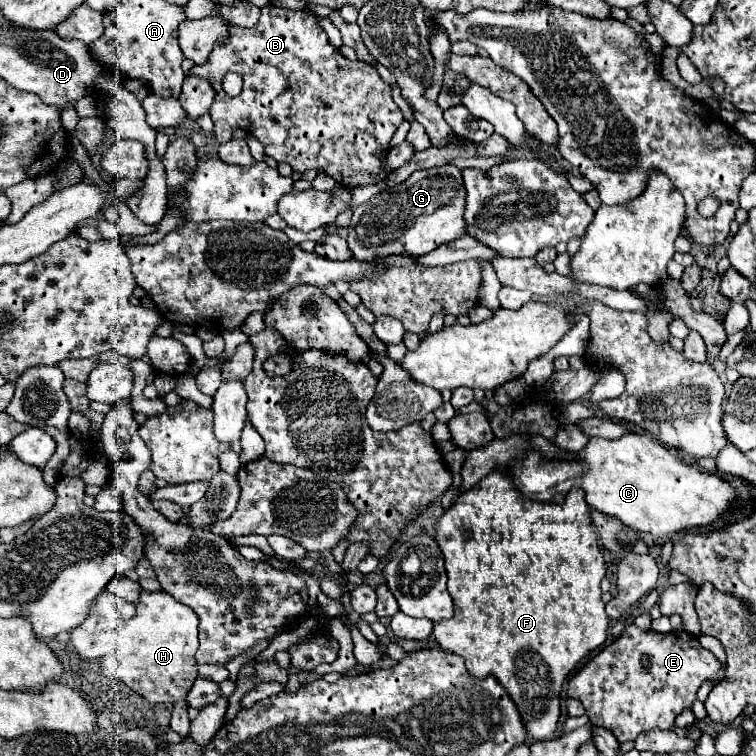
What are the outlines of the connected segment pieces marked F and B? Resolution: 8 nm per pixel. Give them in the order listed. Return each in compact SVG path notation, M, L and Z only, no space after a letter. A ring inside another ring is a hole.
M496 470L496 474L488 474L488 478L484 478L484 482L480 482L480 486L474 486L472 490L468 490L468 494L460 494L456 498L456 502L452 504L452 508L448 508L442 514L442 518L436 524L436 540L440 542L440 550L446 560L448 592L454 598L454 616L448 622L446 620L434 622L436 642L446 652L462 656L468 672L474 678L494 676L500 682L500 686L508 692L508 696L516 704L530 738L534 738L534 740L554 738L558 734L558 722L560 722L560 714L562 714L562 710L560 710L562 684L584 656L588 656L592 650L596 650L598 646L602 646L606 642L608 622L610 622L606 616L606 610L604 610L602 590L600 590L600 582L606 574L606 568L604 568L602 552L598 548L598 538L596 538L594 526L592 526L588 504L584 502L584 492L570 490L568 498L562 504L536 504L536 502L528 502L528 500L520 498L520 494L516 494L516 488L512 486L512 482L508 482L508 474Z
M266 6L262 8L262 16L256 26L232 26L230 32L234 38L230 38L224 46L218 46L212 52L208 64L192 66L188 72L190 76L206 78L217 92L209 113L218 144L230 142L232 132L242 128L264 146L270 158L290 164L292 170L300 174L314 168L320 174L328 174L338 184L350 188L388 180L392 170L384 168L384 156L390 150L392 134L402 124L404 116L392 100L392 88L380 78L374 66L344 58L340 50L328 42L326 32L318 24L318 16L310 10ZM226 72L236 72L244 78L242 92L236 98L222 90L222 76Z

